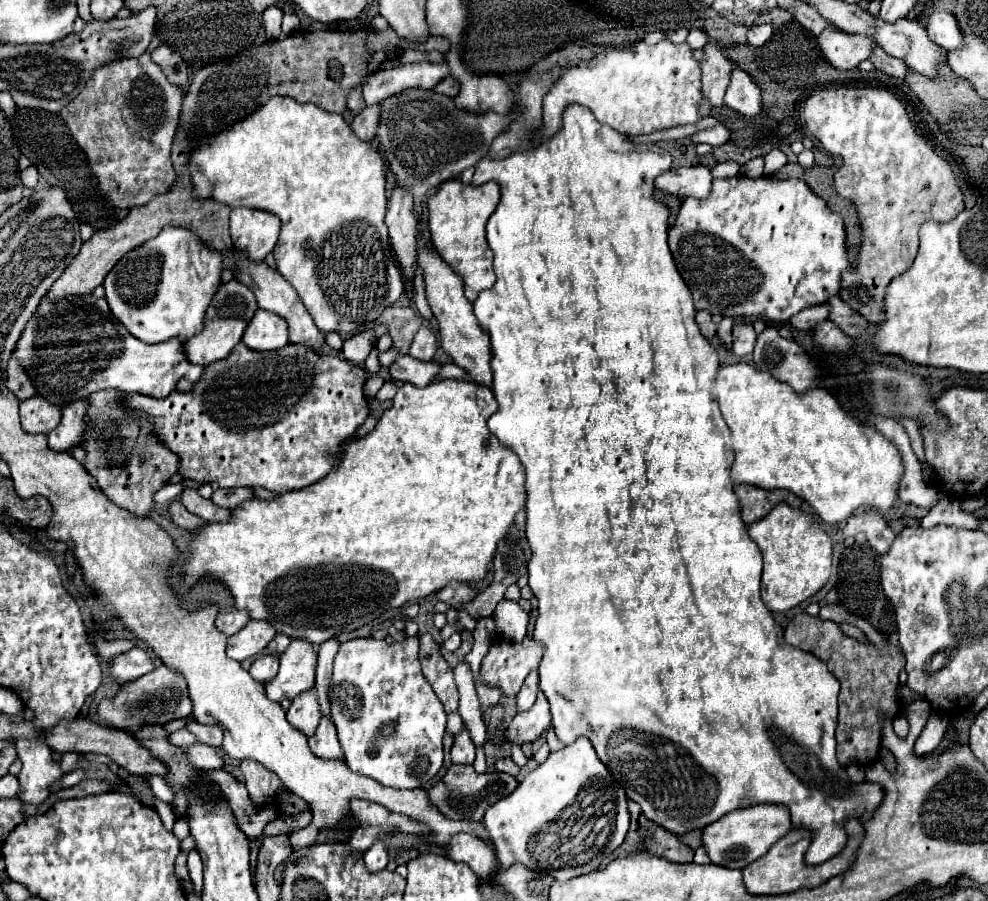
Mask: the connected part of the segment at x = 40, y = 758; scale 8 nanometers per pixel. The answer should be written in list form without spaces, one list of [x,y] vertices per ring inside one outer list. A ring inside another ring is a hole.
[[[20,740],[16,742],[16,752],[24,764],[22,772],[18,774],[22,786],[20,800],[24,804],[38,806],[50,796],[48,786],[62,776],[60,768],[52,760],[52,752],[48,746],[44,746],[44,742]]]

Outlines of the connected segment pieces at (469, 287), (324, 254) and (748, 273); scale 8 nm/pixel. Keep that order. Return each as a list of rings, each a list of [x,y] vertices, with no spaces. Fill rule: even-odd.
[[[450,180],[428,200],[428,228],[432,234],[432,244],[440,252],[442,260],[464,280],[464,294],[470,302],[478,294],[494,284],[492,270],[492,250],[486,242],[486,222],[496,210],[500,200],[500,186],[496,182],[486,182],[482,186],[462,184]]]
[[[274,96],[270,98],[262,108],[258,108],[254,114],[250,114],[246,120],[230,126],[228,130],[220,132],[214,140],[200,144],[192,156],[190,156],[190,174],[194,182],[194,194],[196,198],[214,198],[222,204],[228,204],[232,208],[236,206],[250,206],[250,208],[262,208],[272,214],[278,214],[282,220],[282,232],[278,238],[278,244],[273,249],[278,272],[296,288],[300,300],[304,302],[308,314],[312,316],[314,324],[322,332],[354,332],[354,324],[358,322],[374,322],[384,308],[396,304],[404,292],[404,280],[400,274],[400,268],[396,264],[396,256],[392,254],[392,244],[390,236],[384,224],[384,214],[386,214],[386,172],[384,172],[386,160],[382,158],[382,152],[372,148],[370,142],[360,142],[356,134],[352,134],[352,128],[346,124],[346,120],[340,114],[326,112],[314,104],[298,104],[292,98],[286,96]]]
[[[772,176],[714,180],[712,194],[706,200],[684,198],[676,224],[668,232],[668,244],[678,272],[692,292],[694,308],[728,318],[786,322],[800,310],[838,296],[842,272],[852,270],[842,218],[802,180],[780,180]]]

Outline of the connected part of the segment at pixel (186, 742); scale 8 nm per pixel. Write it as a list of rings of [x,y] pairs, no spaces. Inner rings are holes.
[[[176,730],[174,734],[168,736],[168,742],[172,742],[174,746],[192,746],[196,738],[188,730]]]

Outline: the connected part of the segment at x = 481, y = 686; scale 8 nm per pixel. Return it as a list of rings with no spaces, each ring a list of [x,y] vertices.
[[[478,674],[478,678],[476,678],[476,692],[478,692],[478,698],[480,698],[480,708],[494,706],[494,702],[498,704],[500,698],[502,698],[502,690],[498,686],[488,686],[482,680],[482,674]]]

